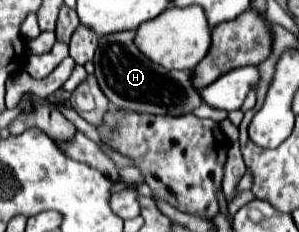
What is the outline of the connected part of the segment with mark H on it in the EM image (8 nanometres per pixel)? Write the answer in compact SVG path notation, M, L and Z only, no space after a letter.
M134 30L102 36L98 40L98 54L94 54L94 66L102 92L120 108L156 116L180 116L202 104L200 90L192 82L192 70L164 70L150 62L150 58L134 46Z

